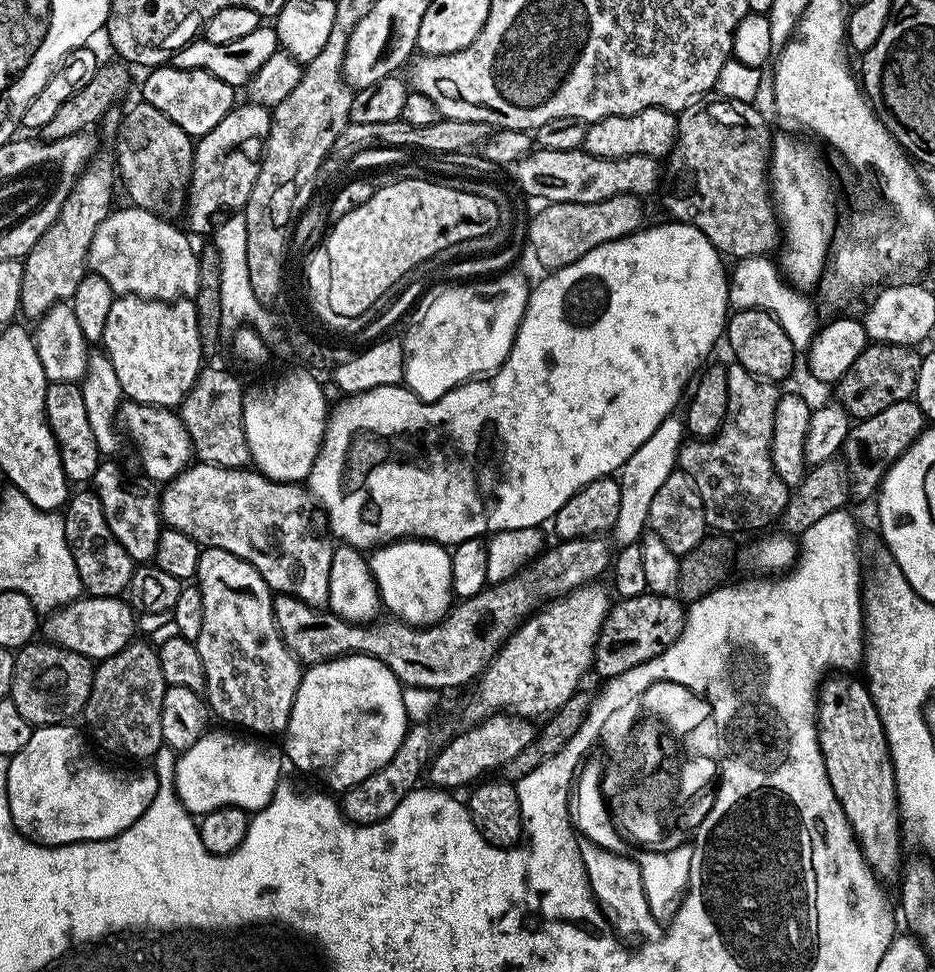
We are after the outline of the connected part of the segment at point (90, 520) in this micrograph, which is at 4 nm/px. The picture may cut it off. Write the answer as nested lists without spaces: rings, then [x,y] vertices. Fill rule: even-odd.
[[[87,491],[80,492],[77,496],[75,493],[63,509],[66,542],[72,549],[74,566],[78,570],[81,589],[88,596],[119,597],[124,594],[124,591],[126,593],[129,591],[134,561],[131,554],[120,545],[118,538],[114,538],[95,491]]]

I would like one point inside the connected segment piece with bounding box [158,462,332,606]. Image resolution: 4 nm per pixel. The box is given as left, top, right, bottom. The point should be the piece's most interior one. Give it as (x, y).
(265, 522)

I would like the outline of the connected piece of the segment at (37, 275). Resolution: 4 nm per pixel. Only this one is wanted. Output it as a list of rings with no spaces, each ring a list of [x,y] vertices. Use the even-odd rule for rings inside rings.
[[[111,159],[96,160],[92,165],[80,172],[76,178],[76,184],[70,190],[58,218],[38,238],[38,242],[28,251],[28,255],[23,257],[24,277],[22,278],[22,290],[20,291],[20,306],[23,315],[39,318],[44,315],[46,309],[51,308],[57,302],[67,301],[78,290],[78,282],[86,274],[86,265],[88,263],[88,246],[94,230],[108,217],[108,213],[113,211],[112,204],[112,176],[114,180],[114,164]]]

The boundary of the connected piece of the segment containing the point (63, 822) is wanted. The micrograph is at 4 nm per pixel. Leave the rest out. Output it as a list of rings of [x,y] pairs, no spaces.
[[[71,723],[37,727],[30,742],[26,742],[20,753],[8,761],[8,805],[12,821],[22,835],[38,844],[82,844],[85,840],[108,840],[117,836],[142,818],[160,789],[155,771],[148,770],[141,776],[131,776],[128,772],[111,772],[103,768],[88,753],[88,744],[80,737],[79,730],[72,727]]]

